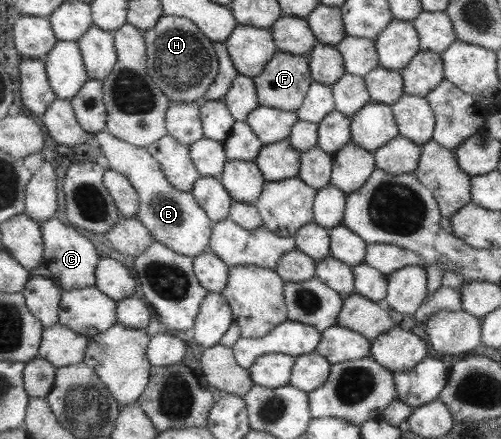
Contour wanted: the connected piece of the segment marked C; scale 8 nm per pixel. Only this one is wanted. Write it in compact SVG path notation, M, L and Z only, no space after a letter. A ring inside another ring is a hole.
M52 218L44 223L45 265L54 279L58 279L64 290L94 287L97 282L98 261L101 260L95 243L84 235L78 235L76 227L68 227L62 221Z

